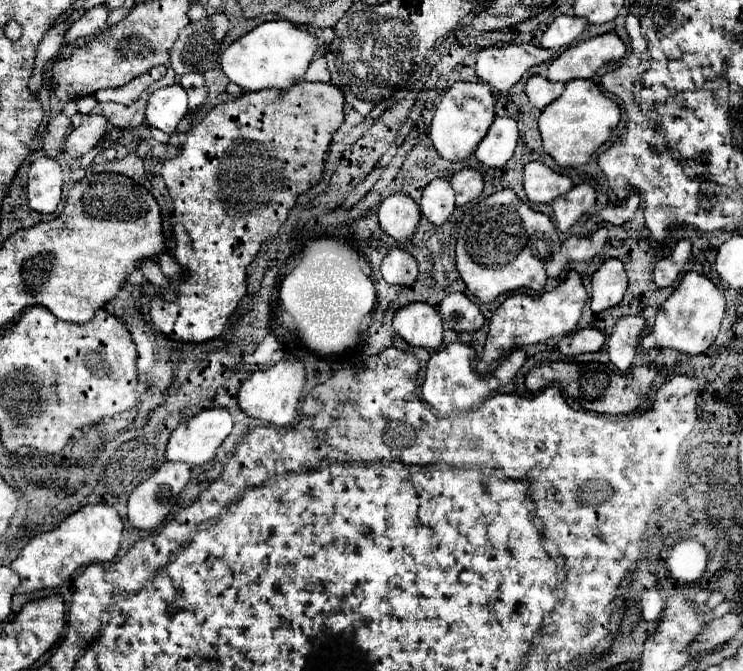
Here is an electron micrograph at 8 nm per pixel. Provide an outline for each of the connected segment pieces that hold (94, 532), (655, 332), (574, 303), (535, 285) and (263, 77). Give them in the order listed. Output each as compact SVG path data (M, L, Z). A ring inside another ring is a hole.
M85 505L69 515L55 531L35 535L9 565L21 579L15 589L17 595L29 595L43 589L55 589L69 581L69 577L91 563L109 563L117 555L123 537L123 521L109 505Z
M689 271L681 279L681 283L673 291L673 295L659 307L655 323L653 323L651 331L641 339L641 345L645 349L669 347L669 349L683 351L683 353L689 353L689 355L705 353L707 347L719 335L723 313L725 313L723 293L707 277L703 277L695 271Z
M569 271L567 279L553 291L543 291L539 295L511 295L507 297L493 313L489 321L489 335L485 343L485 353L477 361L477 373L487 375L489 367L501 363L513 349L543 343L551 337L567 337L577 329L577 321L581 317L583 305L587 301L587 291L581 283L581 275L577 271Z
M501 189L465 211L459 225L455 259L457 271L469 293L483 303L493 303L499 295L515 289L543 291L547 283L545 263L559 249L561 239L551 219L533 211L515 191Z
M279 19L257 25L253 31L233 41L221 55L221 69L243 91L287 91L303 81L303 75L319 51L319 41L307 31L297 29L293 23Z

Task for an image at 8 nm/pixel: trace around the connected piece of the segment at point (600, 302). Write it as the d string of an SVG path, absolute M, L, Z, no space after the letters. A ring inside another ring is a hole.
M607 259L591 277L591 311L601 313L623 301L627 291L627 275L619 259Z

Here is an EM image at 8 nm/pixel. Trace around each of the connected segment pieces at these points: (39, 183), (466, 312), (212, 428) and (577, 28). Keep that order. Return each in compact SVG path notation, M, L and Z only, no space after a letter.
M39 157L29 173L27 183L27 199L29 207L37 213L55 213L61 203L63 191L63 171L61 165L51 157Z
M449 293L439 305L439 313L443 321L457 333L477 331L485 323L485 317L477 303L473 303L463 293Z
M215 407L215 409L205 409L199 415L187 419L185 423L181 423L169 437L167 443L167 453L165 459L171 463L187 463L189 467L197 467L197 465L205 465L209 461L213 461L217 447L223 443L223 439L231 433L233 427L233 419L229 415L227 409L223 407Z
M567 15L557 17L547 27L547 31L543 33L541 47L545 47L545 49L561 49L561 47L571 45L583 33L585 23L587 23L585 19L575 19L575 17L567 17Z

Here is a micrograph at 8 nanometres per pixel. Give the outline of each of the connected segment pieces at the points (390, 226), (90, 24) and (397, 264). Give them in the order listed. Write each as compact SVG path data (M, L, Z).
M393 193L379 205L381 229L399 243L405 243L415 235L419 219L419 205L405 193Z
M93 7L89 11L85 11L85 15L67 29L65 39L63 39L63 49L73 45L79 37L93 37L95 33L99 33L105 27L107 15L109 15L109 11L105 7Z
M391 249L381 263L381 275L389 285L411 287L417 279L417 263L405 249Z

